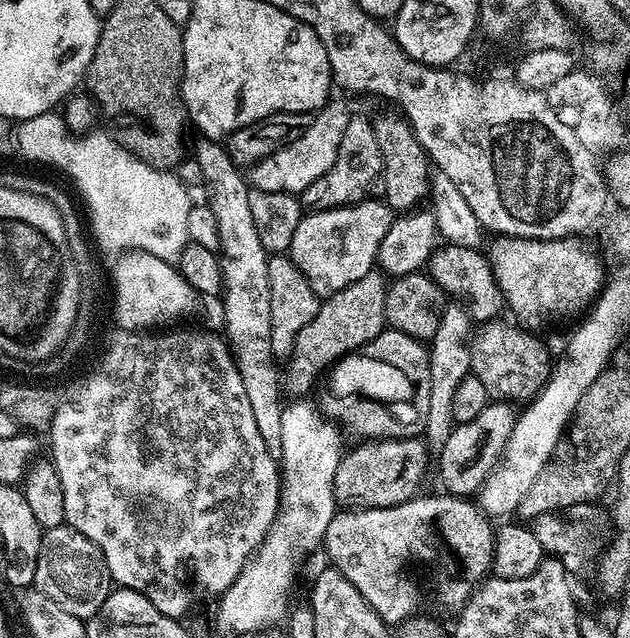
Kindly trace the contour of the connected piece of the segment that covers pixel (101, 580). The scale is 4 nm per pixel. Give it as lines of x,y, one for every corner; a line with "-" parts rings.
67,523
43,530
36,568
40,570
40,577
48,577
48,585
52,585
49,598
54,599
62,611
72,609
70,615
90,613
95,616
112,592
111,574
103,551

